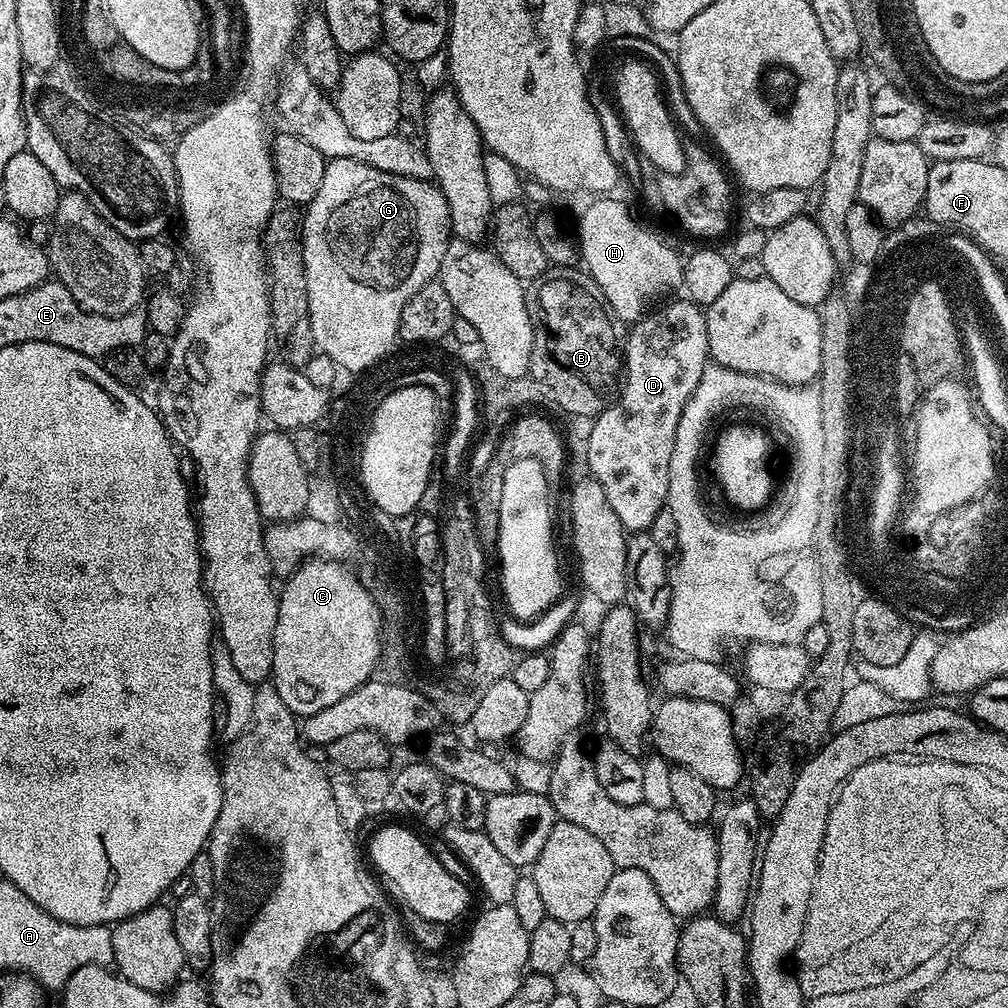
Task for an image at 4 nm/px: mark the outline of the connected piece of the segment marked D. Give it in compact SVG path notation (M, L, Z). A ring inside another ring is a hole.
M687 298L667 304L660 306L665 308L657 307L649 311L629 327L632 329L628 332L628 341L622 344L622 387L608 409L595 417L593 430L586 443L591 479L597 480L602 490L606 490L606 499L628 534L649 531L654 518L658 518L658 510L667 505L670 454L674 454L678 418L682 418L684 404L690 402L705 368L710 364L705 309Z

